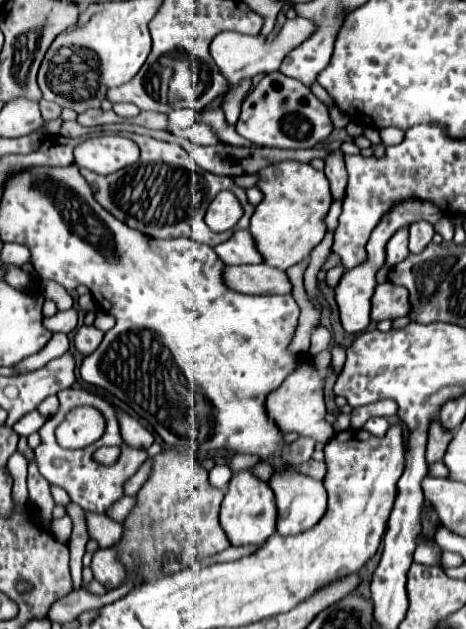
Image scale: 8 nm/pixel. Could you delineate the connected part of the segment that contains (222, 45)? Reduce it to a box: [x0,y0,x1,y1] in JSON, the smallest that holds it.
[203,17,315,111]

